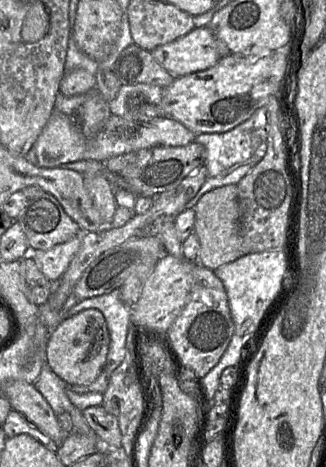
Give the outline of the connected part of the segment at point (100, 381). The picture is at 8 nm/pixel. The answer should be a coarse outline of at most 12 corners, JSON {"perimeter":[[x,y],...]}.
{"perimeter":[[120,288],[79,301],[65,316],[99,310],[110,343],[106,362],[87,385],[67,385],[78,394],[103,394],[125,355],[130,307]]}

